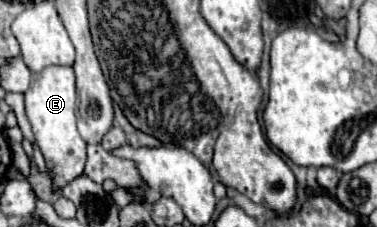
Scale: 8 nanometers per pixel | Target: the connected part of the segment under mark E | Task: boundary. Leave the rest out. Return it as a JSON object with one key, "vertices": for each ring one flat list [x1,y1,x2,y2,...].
{"vertices":[[48,66,42,72,32,74,30,88,26,90,26,116,34,132,34,140,44,154,46,166,54,172,54,188,62,188,70,180,82,174,86,162,86,142,82,140,76,128,76,84,74,84,74,70,68,66]]}

